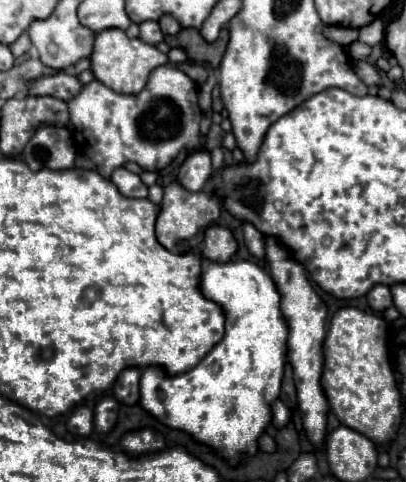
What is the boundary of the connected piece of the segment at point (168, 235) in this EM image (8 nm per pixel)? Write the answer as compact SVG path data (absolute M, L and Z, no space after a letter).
M173 180L165 186L165 196L161 202L161 212L157 218L157 240L171 252L177 252L177 244L183 240L191 240L199 230L211 226L221 214L221 200L209 192L187 192L187 188L179 188L179 182Z

